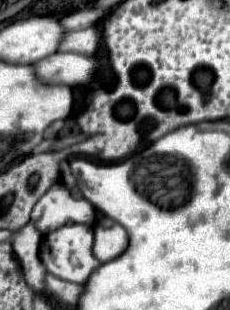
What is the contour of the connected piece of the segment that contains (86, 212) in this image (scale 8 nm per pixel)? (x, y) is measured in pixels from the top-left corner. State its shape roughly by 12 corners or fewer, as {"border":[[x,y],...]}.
{"border":[[55,183],[33,207],[41,233],[67,221],[93,225],[95,207]]}

